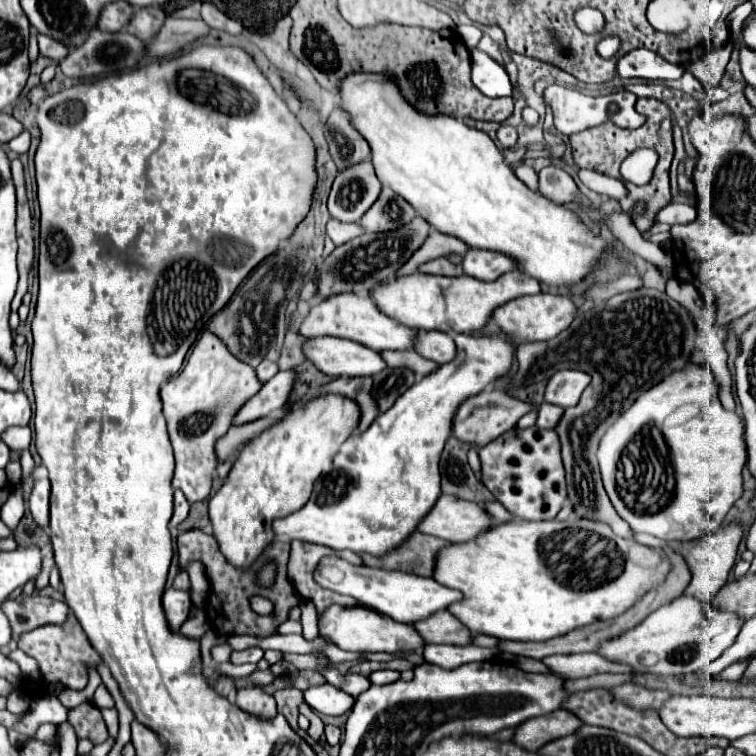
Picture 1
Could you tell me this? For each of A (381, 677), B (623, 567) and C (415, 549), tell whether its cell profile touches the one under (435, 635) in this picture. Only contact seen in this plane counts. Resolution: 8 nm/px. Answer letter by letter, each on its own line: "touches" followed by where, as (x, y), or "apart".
A: apart
B: touches (460, 621)
C: apart

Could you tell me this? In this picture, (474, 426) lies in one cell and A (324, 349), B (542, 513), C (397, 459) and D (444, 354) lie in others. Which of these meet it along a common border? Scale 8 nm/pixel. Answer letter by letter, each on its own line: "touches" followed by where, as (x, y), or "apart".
A: apart
B: touches (497, 437)
C: touches (462, 402)
D: apart

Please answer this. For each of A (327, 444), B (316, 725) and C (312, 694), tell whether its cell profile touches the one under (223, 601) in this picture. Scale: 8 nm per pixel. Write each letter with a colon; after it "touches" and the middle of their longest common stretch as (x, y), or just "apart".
A: touches (224, 554)
B: apart
C: apart

